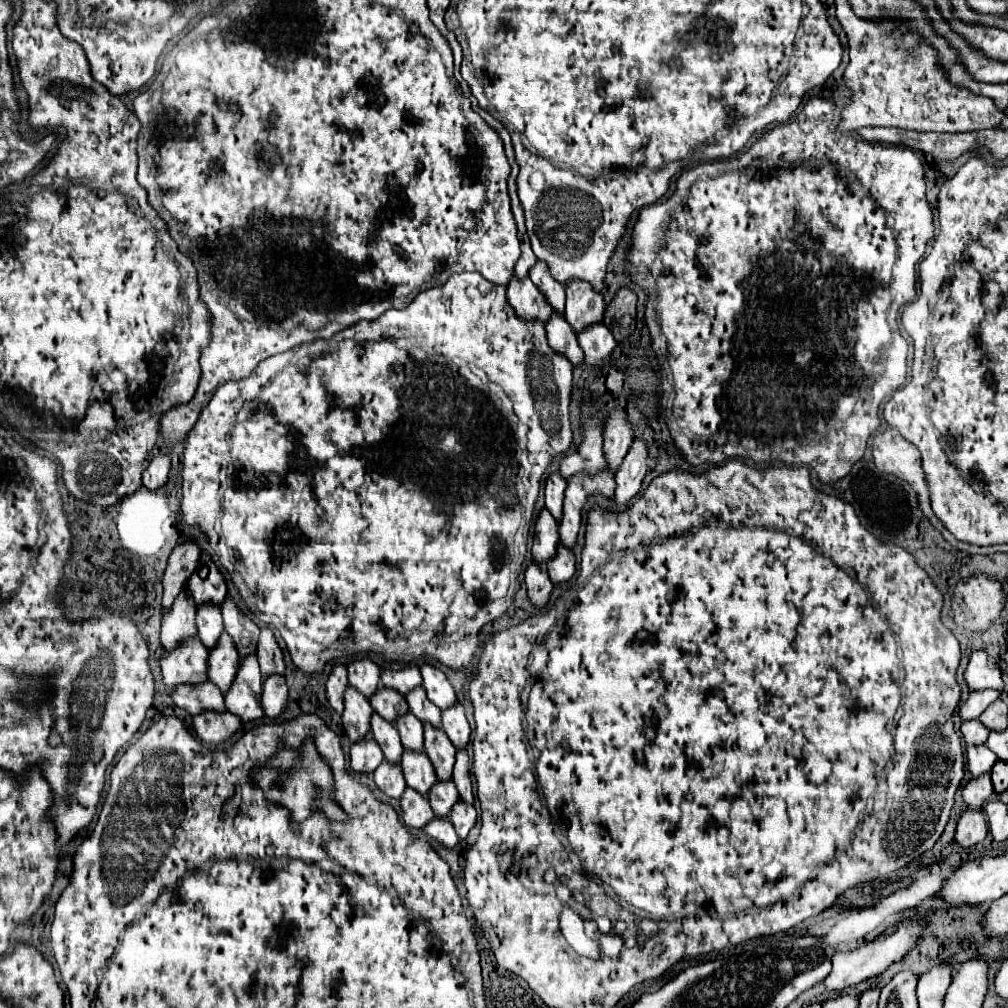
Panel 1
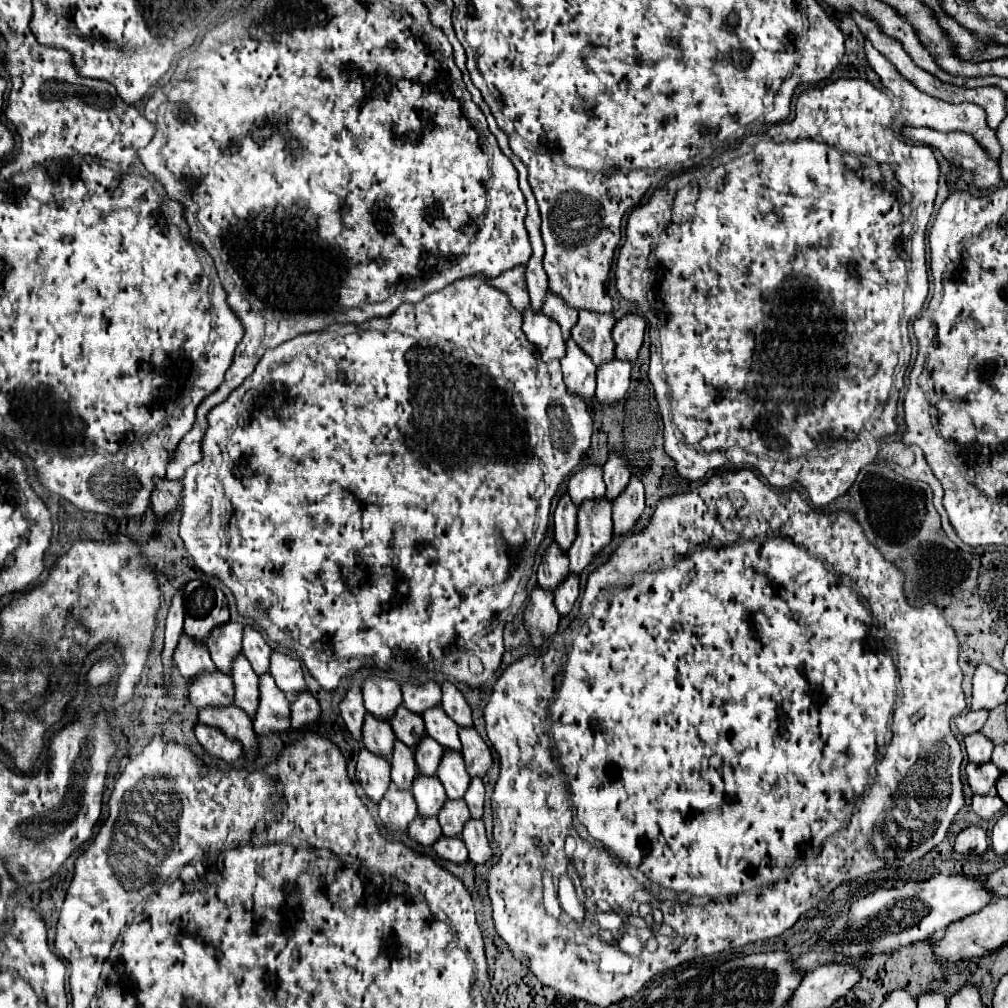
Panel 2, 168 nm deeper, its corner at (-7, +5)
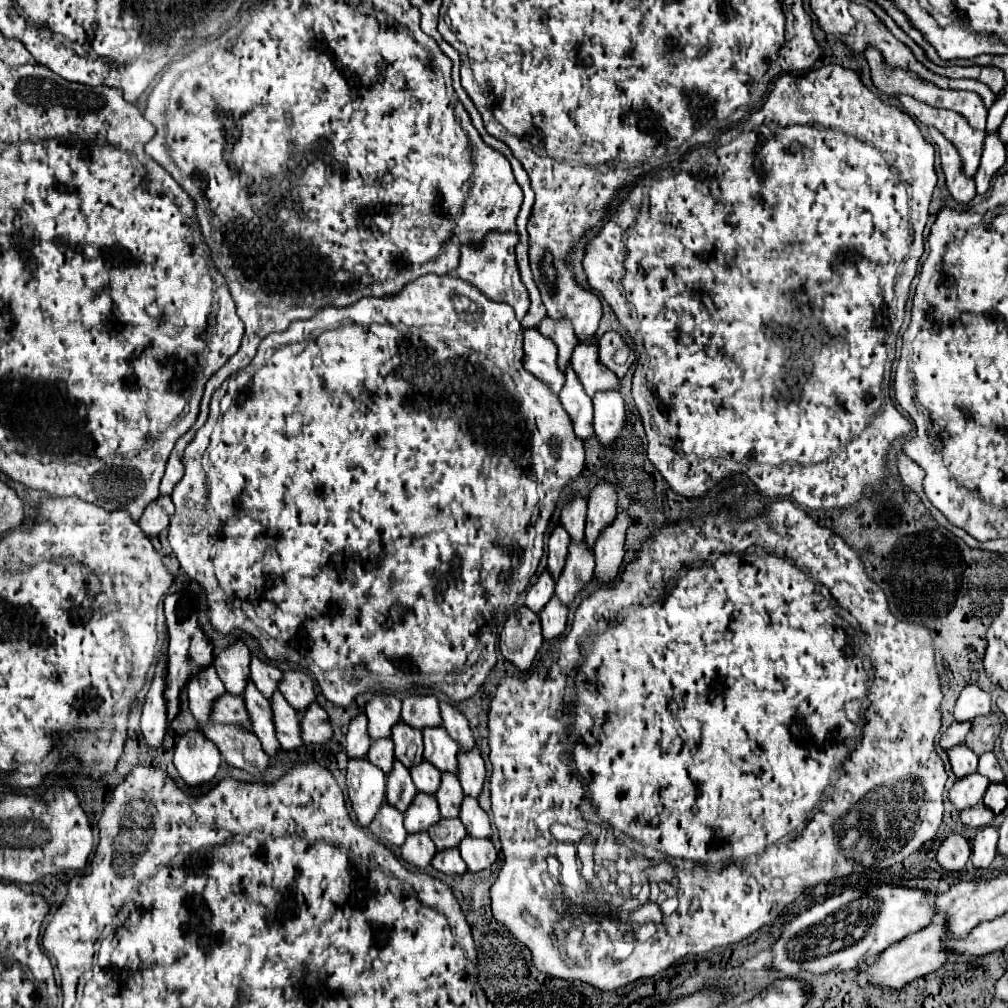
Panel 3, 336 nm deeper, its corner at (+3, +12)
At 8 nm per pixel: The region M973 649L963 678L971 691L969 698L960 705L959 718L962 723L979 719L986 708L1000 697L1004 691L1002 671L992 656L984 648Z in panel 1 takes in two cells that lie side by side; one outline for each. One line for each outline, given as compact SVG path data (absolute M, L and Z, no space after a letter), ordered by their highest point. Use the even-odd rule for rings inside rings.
M984 648L973 649L963 678L970 691L984 691L992 689L1002 693L1004 691L1004 677L1002 671L992 656Z
M992 689L971 691L970 693L969 698L959 708L958 716L961 718L962 723L979 719L983 711L1000 697L1000 692L993 691Z

